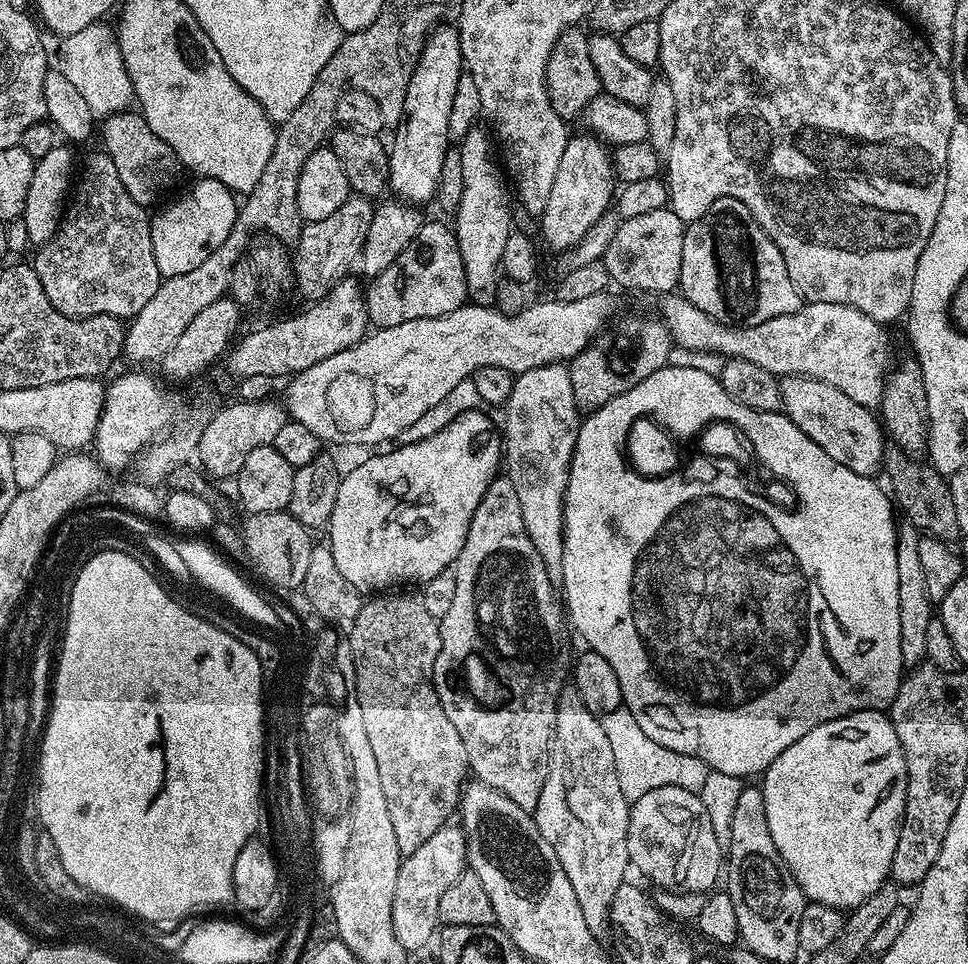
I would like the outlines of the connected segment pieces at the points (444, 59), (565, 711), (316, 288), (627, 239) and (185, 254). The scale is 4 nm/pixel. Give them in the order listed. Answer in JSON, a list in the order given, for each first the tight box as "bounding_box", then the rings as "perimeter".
[{"bounding_box":[387,26,466,206],"perimeter":[[[436,26],[431,29],[432,37],[429,35],[424,42],[424,49],[420,51],[420,57],[416,60],[416,69],[410,78],[410,86],[406,86],[406,102],[404,103],[404,118],[400,122],[399,128],[395,129],[394,136],[396,141],[390,144],[390,151],[388,154],[388,178],[387,187],[397,192],[401,201],[407,202],[412,206],[421,206],[433,199],[436,195],[436,187],[438,186],[438,178],[442,174],[442,158],[448,153],[450,147],[450,135],[448,127],[450,126],[450,108],[453,105],[454,92],[458,87],[459,78],[466,72],[464,66],[464,55],[462,54],[462,46],[460,45],[460,34],[455,27],[452,26]]]},{"bounding_box":[534,687,630,938],"perimeter":[[[565,687],[556,704],[556,725],[552,731],[552,752],[548,756],[548,773],[546,782],[535,793],[536,810],[534,819],[542,838],[554,846],[554,854],[558,854],[558,862],[562,862],[562,870],[566,870],[566,878],[570,878],[570,886],[574,886],[574,894],[578,897],[578,906],[582,909],[582,918],[586,918],[586,926],[597,938],[610,928],[612,903],[620,885],[625,883],[627,872],[630,872],[628,858],[628,810],[630,801],[622,794],[622,786],[618,786],[616,773],[616,750],[610,746],[610,738],[606,738],[606,730],[602,730],[600,717],[590,714],[576,693],[575,687]]]},{"bounding_box":[290,194,374,302],"perimeter":[[[352,194],[349,195],[346,202],[342,202],[342,206],[338,206],[338,210],[334,210],[334,214],[330,214],[330,218],[322,218],[322,222],[307,222],[301,227],[300,236],[294,242],[296,253],[294,250],[290,259],[292,261],[292,275],[295,287],[298,289],[298,292],[300,288],[302,295],[309,296],[309,301],[316,302],[327,296],[335,284],[345,279],[351,273],[348,271],[354,268],[354,265],[359,261],[361,250],[364,249],[373,211],[374,204],[371,199]]]},{"bounding_box":[602,207,686,294],"perimeter":[[[671,207],[650,210],[650,214],[638,214],[638,218],[620,220],[616,226],[616,233],[610,242],[610,246],[604,251],[602,257],[608,279],[613,285],[621,284],[632,292],[660,292],[668,294],[680,283],[682,274],[682,242],[686,226],[678,214],[674,214]]]},{"bounding_box":[151,178,238,277],"perimeter":[[[200,178],[195,182],[197,184],[181,200],[174,201],[169,208],[161,207],[161,212],[151,217],[154,262],[158,262],[161,277],[194,270],[194,266],[206,262],[237,227],[238,200],[234,193],[217,180]]]}]

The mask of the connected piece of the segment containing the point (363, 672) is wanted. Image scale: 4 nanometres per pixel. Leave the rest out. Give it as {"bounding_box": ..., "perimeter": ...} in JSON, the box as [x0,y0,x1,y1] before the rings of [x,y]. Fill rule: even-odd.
{"bounding_box":[346,594,470,854],"perimeter":[[[376,594],[365,599],[350,622],[352,633],[347,633],[346,639],[354,658],[362,723],[366,726],[366,738],[370,738],[370,750],[374,750],[374,758],[378,761],[382,794],[386,794],[386,810],[390,810],[390,823],[394,826],[394,838],[398,838],[401,853],[407,854],[418,850],[430,834],[453,819],[452,811],[460,808],[460,794],[470,769],[462,734],[454,730],[454,722],[450,722],[432,680],[434,662],[442,646],[440,625],[430,610],[426,610],[419,595],[392,595],[396,594]]]}

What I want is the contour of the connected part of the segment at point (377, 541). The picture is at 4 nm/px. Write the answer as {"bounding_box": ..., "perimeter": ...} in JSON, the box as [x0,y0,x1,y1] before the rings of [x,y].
{"bounding_box":[326,410,502,594],"perimeter":[[[484,410],[467,412],[454,422],[450,422],[446,427],[440,428],[433,436],[427,436],[425,440],[415,440],[412,444],[399,446],[393,452],[384,452],[381,456],[372,456],[369,460],[361,462],[357,468],[352,468],[349,472],[343,473],[340,485],[338,486],[338,498],[334,502],[334,514],[330,514],[328,527],[326,529],[327,539],[334,554],[334,563],[338,566],[338,571],[342,573],[342,578],[350,582],[350,586],[357,588],[362,594],[376,594],[381,590],[392,590],[395,584],[416,584],[434,578],[434,574],[442,574],[449,571],[455,565],[458,554],[466,542],[466,534],[470,530],[470,522],[474,518],[474,510],[482,502],[486,490],[496,479],[502,468],[502,436],[492,425],[490,417]]]}

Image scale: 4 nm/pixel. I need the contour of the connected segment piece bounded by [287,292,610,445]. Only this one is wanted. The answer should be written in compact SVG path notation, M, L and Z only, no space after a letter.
M599 292L591 298L582 298L577 304L529 303L517 316L508 316L492 306L466 302L445 316L411 320L398 326L375 329L354 347L342 350L291 377L287 381L287 415L302 426L314 430L314 434L318 434L325 445L384 444L395 436L396 439L403 437L407 428L414 426L418 418L438 406L442 398L446 398L446 394L458 386L458 382L471 378L480 368L494 366L519 374L543 364L571 361L609 323L608 298L608 292Z

